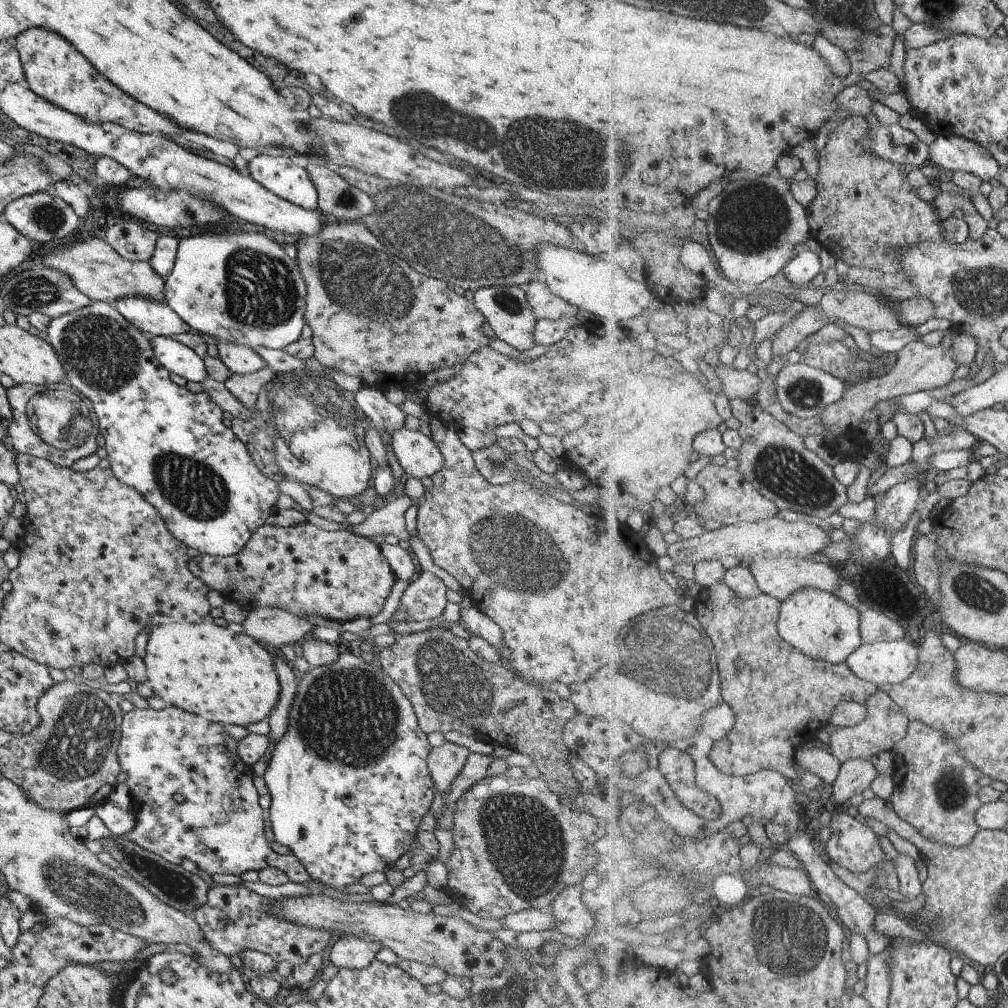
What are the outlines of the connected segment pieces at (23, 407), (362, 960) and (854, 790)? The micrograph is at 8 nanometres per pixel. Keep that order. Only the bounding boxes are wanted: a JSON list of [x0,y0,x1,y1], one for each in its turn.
[[6,383,99,467],[325,935,382,969],[832,758,880,807]]

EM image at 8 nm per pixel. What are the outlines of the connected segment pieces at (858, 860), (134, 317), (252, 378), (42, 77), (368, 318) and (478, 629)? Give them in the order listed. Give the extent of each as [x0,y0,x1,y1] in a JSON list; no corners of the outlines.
[[826,808,886,877],[111,296,190,337],[224,367,275,409],[12,27,185,136],[295,221,492,392],[459,605,504,650]]

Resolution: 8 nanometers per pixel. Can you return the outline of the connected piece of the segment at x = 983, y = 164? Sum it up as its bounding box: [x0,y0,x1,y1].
[929,135,1003,184]

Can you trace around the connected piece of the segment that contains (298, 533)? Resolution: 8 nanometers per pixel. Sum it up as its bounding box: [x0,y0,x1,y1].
[187,522,396,623]

